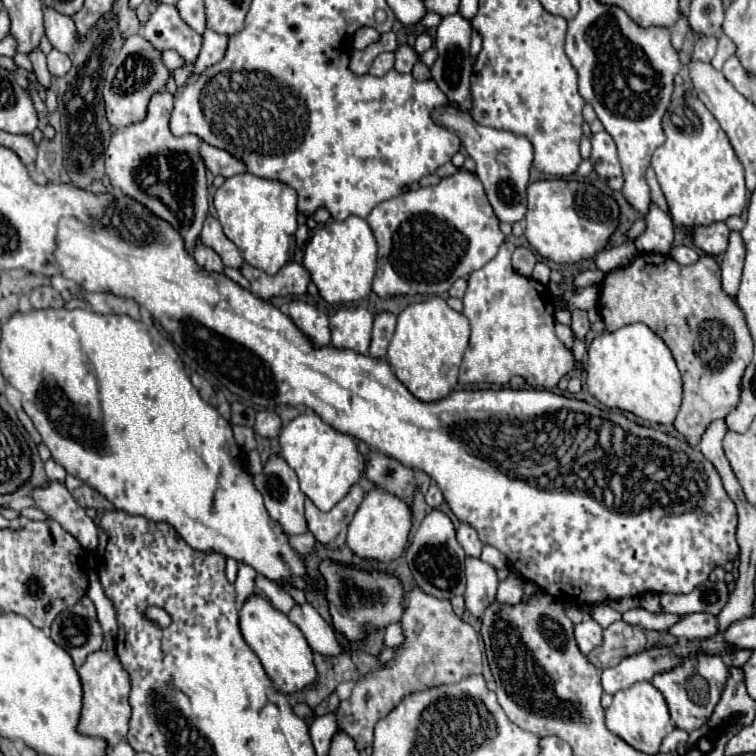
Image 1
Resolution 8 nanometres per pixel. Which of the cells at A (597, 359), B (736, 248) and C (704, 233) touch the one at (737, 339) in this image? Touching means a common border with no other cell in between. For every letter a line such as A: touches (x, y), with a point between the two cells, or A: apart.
A: touches (667, 347)
B: touches (721, 283)
C: touches (709, 254)

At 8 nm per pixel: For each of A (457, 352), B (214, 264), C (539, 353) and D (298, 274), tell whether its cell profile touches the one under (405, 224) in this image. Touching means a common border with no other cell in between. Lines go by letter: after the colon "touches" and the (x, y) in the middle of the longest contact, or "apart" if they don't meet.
A: touches (436, 294)
B: apart
C: touches (487, 262)
D: apart

